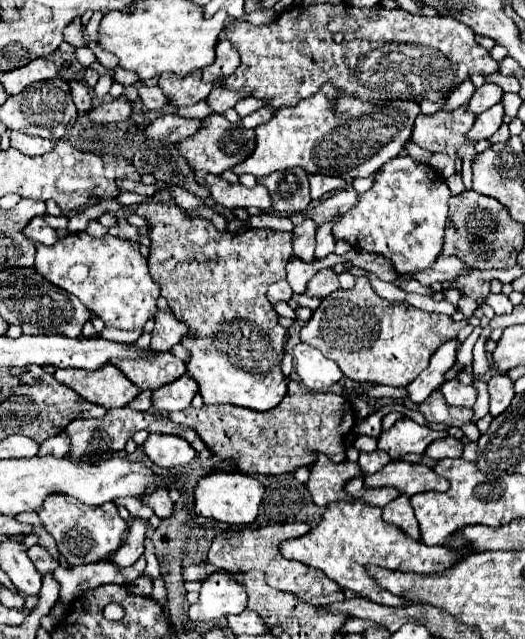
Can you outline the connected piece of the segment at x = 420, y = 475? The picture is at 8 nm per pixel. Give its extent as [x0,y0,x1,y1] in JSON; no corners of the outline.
[363,460,449,496]

